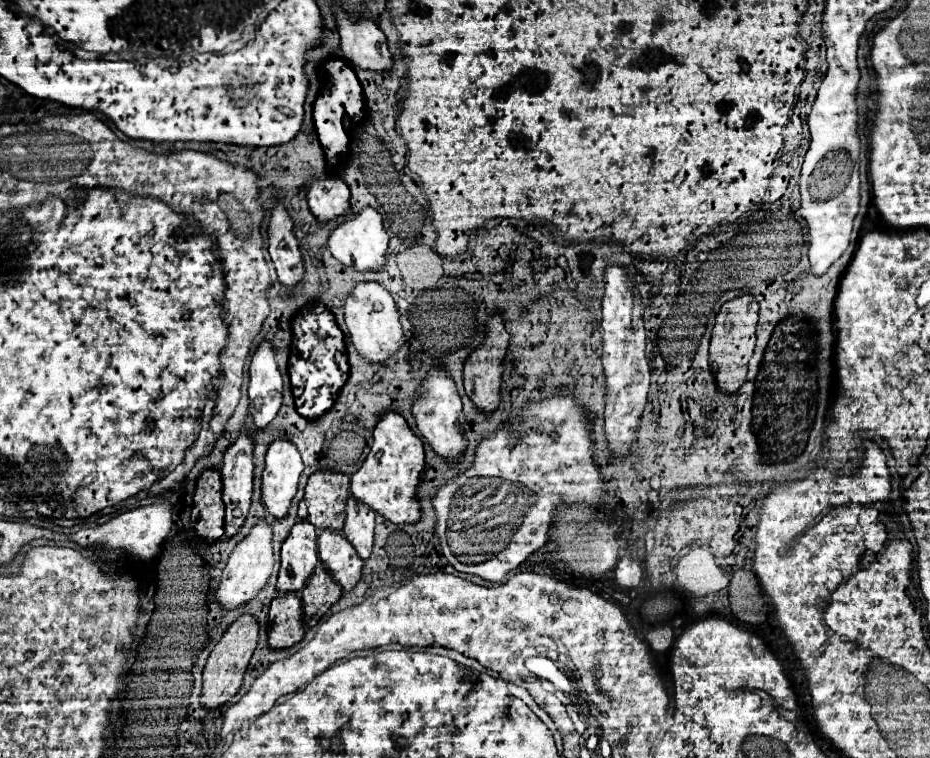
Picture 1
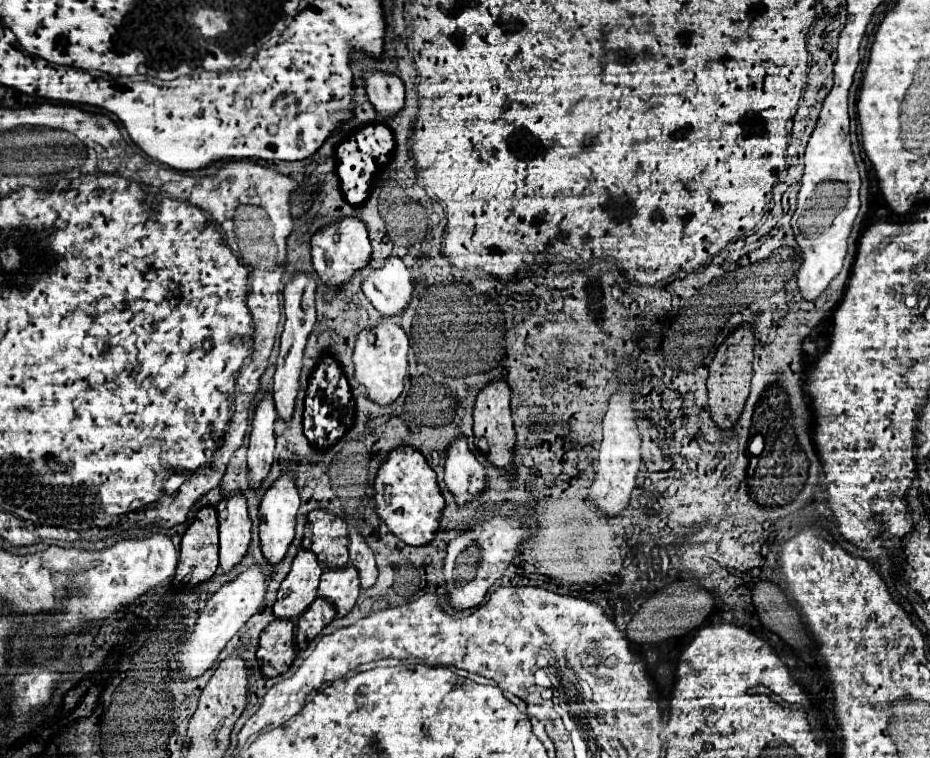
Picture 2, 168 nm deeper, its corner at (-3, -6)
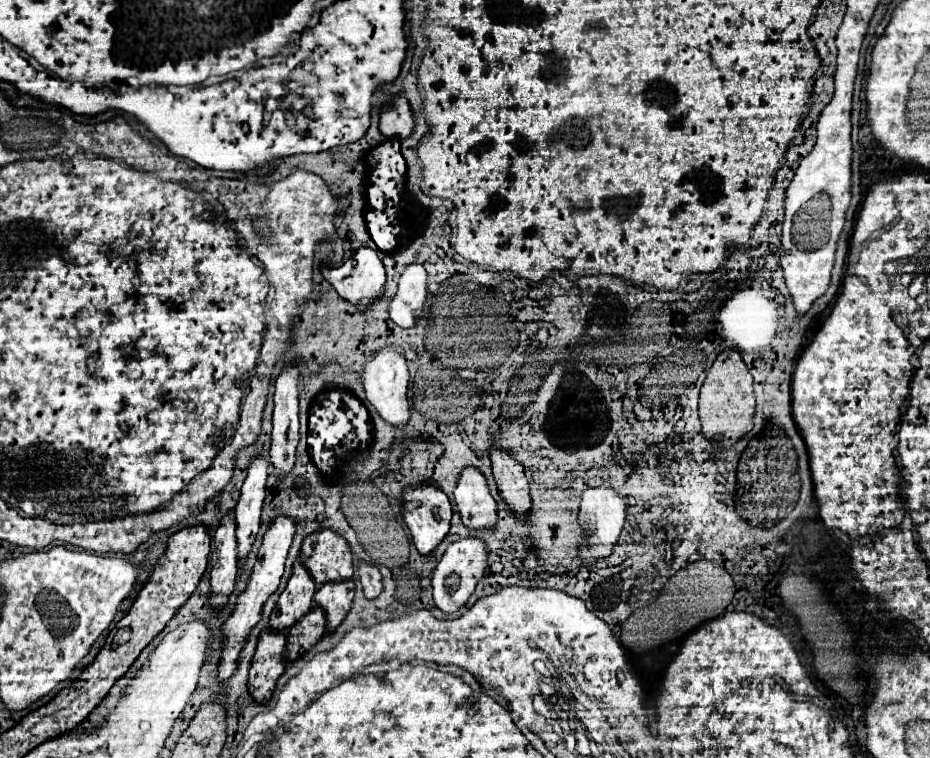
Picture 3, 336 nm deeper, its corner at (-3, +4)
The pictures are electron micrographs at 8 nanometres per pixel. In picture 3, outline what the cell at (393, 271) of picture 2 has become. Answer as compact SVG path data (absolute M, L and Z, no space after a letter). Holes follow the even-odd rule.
M412 264L404 270L398 284L398 294L390 302L390 318L402 326L412 328L422 318L428 298L426 270L420 264Z

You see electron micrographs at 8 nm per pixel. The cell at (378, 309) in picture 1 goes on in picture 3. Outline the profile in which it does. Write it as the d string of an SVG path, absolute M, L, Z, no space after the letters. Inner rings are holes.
M392 346L374 354L370 362L364 366L364 390L368 402L378 410L378 414L392 426L406 426L410 422L410 406L408 406L408 368L402 354L398 354Z

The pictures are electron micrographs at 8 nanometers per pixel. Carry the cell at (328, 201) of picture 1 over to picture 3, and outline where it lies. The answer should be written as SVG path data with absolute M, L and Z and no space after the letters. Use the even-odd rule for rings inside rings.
M372 248L356 250L342 266L324 266L322 274L358 312L366 312L374 300L384 296L386 272L378 252Z

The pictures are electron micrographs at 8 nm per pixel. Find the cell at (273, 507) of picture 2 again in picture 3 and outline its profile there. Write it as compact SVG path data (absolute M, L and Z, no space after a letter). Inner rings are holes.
M278 516L266 536L264 536L264 542L262 542L262 548L258 552L258 562L254 566L254 572L250 574L250 580L248 580L248 586L246 590L238 596L234 608L232 608L232 614L230 618L224 622L222 626L222 638L224 638L224 644L222 644L222 656L220 656L220 666L218 666L218 678L224 682L228 680L236 668L238 668L238 662L240 662L240 652L242 652L242 646L246 644L246 640L250 638L250 632L252 628L260 622L262 618L262 606L264 602L270 598L270 594L276 592L278 584L280 584L280 578L284 574L284 562L286 562L286 556L288 556L288 548L292 544L292 538L294 538L294 520L290 518L284 518L284 516Z

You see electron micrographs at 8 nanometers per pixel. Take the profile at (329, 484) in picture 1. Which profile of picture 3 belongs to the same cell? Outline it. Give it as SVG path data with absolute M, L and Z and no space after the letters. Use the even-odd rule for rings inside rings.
M320 530L304 540L300 562L306 566L316 584L342 582L354 576L348 542L330 530Z

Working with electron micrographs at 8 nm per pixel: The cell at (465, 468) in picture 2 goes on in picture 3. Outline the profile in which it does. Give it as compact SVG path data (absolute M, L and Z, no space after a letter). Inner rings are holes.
M464 468L454 490L456 510L466 528L494 530L498 524L496 500L488 490L488 482L478 468Z

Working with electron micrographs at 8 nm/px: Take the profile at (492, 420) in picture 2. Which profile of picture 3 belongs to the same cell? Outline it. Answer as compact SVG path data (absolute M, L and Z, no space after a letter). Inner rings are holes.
M492 450L490 458L500 498L508 504L510 512L518 516L518 520L526 520L532 508L532 500L528 494L528 480L524 476L524 468L510 452L504 450Z

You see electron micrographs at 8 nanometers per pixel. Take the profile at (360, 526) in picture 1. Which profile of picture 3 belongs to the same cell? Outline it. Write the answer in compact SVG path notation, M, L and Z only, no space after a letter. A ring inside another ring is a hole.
M362 564L356 572L360 576L360 582L362 582L362 588L364 588L364 596L368 600L378 598L380 592L382 592L382 576L380 576L380 570L374 568L374 566L370 566L370 564Z

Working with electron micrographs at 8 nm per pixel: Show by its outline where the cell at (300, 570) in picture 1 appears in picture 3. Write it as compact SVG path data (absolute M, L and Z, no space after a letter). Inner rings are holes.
M300 562L294 564L294 574L288 580L286 590L278 598L278 606L274 608L270 616L270 628L276 632L284 632L296 620L300 620L304 614L312 608L312 596L316 592L316 584L312 576L302 568Z

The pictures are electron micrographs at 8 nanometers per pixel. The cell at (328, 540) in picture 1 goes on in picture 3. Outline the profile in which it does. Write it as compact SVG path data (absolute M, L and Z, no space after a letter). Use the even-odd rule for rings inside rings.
M352 580L328 582L316 590L314 604L324 610L326 632L334 632L340 626L340 622L350 612L352 598L354 598L354 582Z

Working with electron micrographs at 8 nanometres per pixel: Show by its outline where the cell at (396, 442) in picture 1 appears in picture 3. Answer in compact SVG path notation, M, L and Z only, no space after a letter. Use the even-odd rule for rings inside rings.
M434 484L404 490L404 522L410 528L414 546L428 556L450 532L452 506L448 496Z

